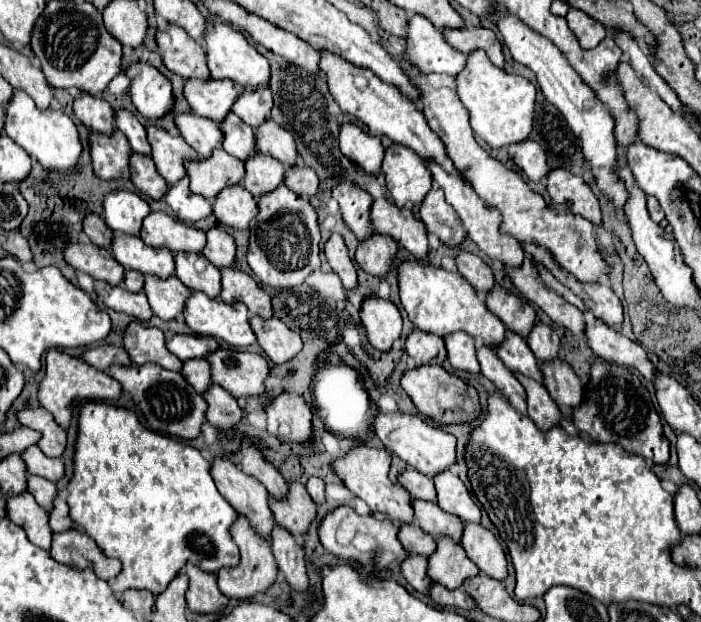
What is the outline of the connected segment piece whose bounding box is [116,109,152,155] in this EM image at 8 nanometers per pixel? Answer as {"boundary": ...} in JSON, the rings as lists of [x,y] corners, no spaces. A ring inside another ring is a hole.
{"boundary":[[[126,109],[116,113],[116,129],[120,129],[130,141],[132,149],[140,155],[152,155],[152,147],[148,145],[148,135],[144,125]]]}

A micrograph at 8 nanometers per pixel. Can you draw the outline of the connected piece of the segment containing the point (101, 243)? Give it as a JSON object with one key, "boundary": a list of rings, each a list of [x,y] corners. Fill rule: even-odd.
{"boundary":[[[88,215],[84,219],[84,233],[98,247],[110,247],[112,241],[114,241],[112,229],[108,229],[108,225],[104,223],[104,219],[98,217],[98,215]]]}

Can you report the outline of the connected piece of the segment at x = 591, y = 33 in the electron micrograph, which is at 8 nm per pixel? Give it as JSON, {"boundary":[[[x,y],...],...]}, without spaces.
{"boundary":[[[570,7],[566,21],[568,21],[568,27],[574,29],[574,35],[578,37],[582,47],[596,47],[608,35],[606,27],[600,25],[600,21],[586,17],[586,13],[576,7]]]}

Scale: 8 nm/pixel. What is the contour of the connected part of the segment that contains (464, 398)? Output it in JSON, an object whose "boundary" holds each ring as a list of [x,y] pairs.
{"boundary":[[[426,365],[418,369],[408,369],[402,377],[402,387],[414,401],[420,415],[432,419],[434,425],[460,425],[460,423],[472,423],[480,417],[480,397],[478,391],[462,381],[458,375],[452,375],[444,371],[440,365]]]}

